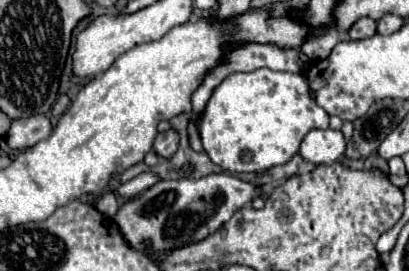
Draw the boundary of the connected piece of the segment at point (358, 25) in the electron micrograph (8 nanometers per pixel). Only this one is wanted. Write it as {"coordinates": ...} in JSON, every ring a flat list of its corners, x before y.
{"coordinates":[[358,18,352,28,348,30,352,40,360,40,360,38,368,38,372,34,376,34,376,22,372,18]]}

